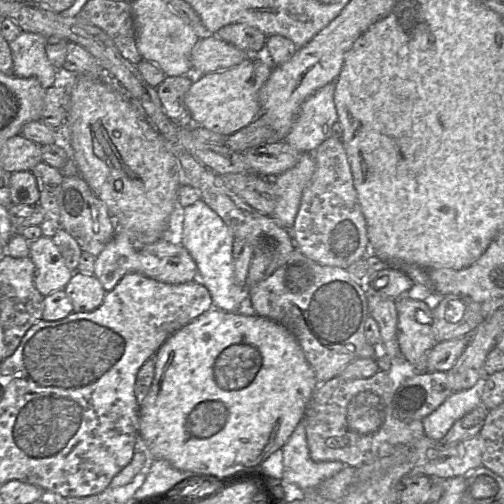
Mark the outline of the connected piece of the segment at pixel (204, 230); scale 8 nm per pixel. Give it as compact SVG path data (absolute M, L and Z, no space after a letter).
M199 200L199 201L196 201L195 203L191 204L191 205L188 205L186 207L184 207L184 212L185 212L185 218L184 218L184 227L183 227L183 236L182 236L182 245L187 249L187 251L190 253L190 255L192 256L192 258L194 259L196 265L197 265L197 268L198 268L198 280L208 289L210 295L211 295L211 298L212 298L212 307L216 308L216 309L219 309L219 310L222 310L222 311L226 311L226 312L237 312L238 310L238 307L240 305L240 303L243 301L244 298L248 297L249 296L249 286L247 285L247 280L246 280L246 285L239 285L237 284L236 280L235 280L235 272L234 272L234 259L233 259L233 243L234 243L234 240L235 240L235 236L232 232L232 230L229 228L229 226L221 219L221 217L215 212L213 211L204 201L202 200Z

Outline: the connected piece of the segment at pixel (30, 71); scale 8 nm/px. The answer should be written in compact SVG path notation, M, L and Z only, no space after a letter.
M24 32L9 42L13 58L13 74L21 78L34 77L44 89L52 87L57 68L46 54L48 38L42 34Z

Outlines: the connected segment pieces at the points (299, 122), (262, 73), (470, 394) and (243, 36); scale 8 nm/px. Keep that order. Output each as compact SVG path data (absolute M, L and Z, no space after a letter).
M335 82L326 84L309 96L301 105L294 125L284 141L301 153L313 153L321 143L332 137L332 129L338 121L334 103Z
M255 57L230 69L204 75L193 75L185 104L193 122L215 133L229 136L255 121L261 113L259 91L273 67Z
M480 380L469 389L452 392L431 414L422 420L425 435L441 440L454 423L482 404L482 387L486 380Z
M245 23L226 25L220 28L215 35L252 56L262 51L267 39L267 36L260 30Z

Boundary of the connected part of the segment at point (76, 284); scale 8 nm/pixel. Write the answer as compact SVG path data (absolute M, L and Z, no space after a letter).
M74 271L65 292L73 305L74 312L90 312L98 308L106 291L94 274Z

